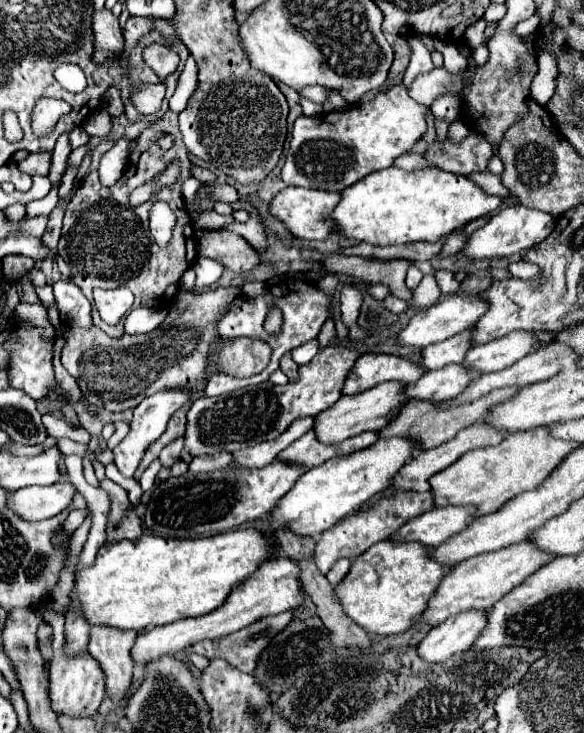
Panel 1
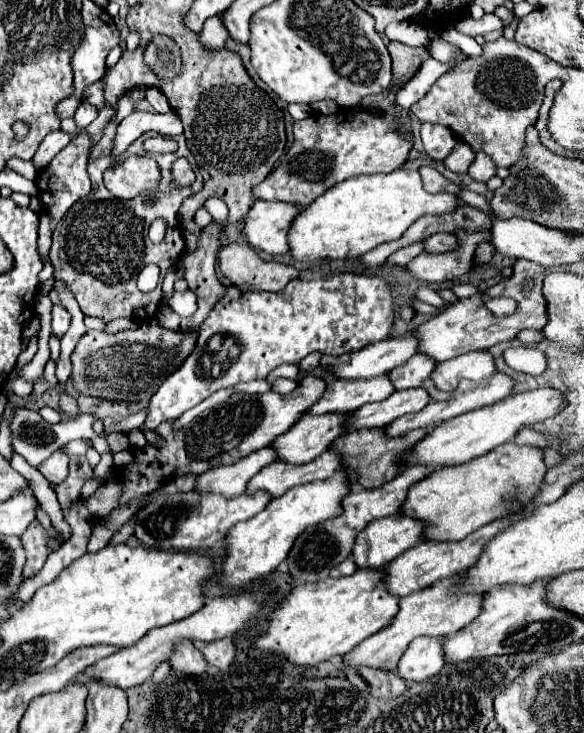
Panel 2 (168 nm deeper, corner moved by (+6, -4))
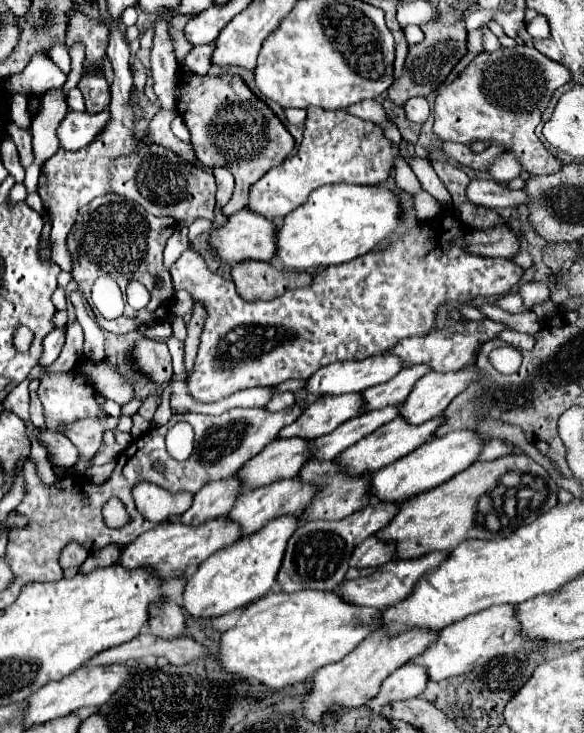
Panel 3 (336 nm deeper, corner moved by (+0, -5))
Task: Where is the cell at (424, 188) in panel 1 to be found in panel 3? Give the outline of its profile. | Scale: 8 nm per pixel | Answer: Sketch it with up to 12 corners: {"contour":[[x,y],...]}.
{"contour":[[323,185],[275,229],[287,271],[357,259],[399,225],[371,185]]}

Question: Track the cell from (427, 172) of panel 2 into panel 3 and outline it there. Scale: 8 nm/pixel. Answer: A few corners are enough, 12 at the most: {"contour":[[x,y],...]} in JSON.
{"contour":[[473,179],[467,195],[491,209],[531,203],[493,179]]}

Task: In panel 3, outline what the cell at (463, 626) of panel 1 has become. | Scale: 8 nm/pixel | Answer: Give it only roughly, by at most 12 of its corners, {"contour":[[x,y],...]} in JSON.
{"contour":[[403,665],[369,701],[371,713],[393,701],[419,697],[427,685],[421,667]]}

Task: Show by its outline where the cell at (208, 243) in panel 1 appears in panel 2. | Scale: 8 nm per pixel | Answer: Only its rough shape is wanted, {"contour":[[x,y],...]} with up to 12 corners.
{"contour":[[239,242],[217,252],[221,272],[243,292],[277,292],[299,276]]}

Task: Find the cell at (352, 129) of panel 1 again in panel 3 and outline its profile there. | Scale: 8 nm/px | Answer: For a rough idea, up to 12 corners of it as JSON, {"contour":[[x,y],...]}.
{"contour":[[307,109],[295,157],[251,185],[279,221],[329,183],[377,185],[399,153],[345,109]]}

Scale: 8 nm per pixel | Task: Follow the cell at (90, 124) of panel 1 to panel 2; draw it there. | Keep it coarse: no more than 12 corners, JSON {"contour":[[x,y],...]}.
{"contour":[[83,100],[73,120],[79,130],[97,118],[99,110]]}

